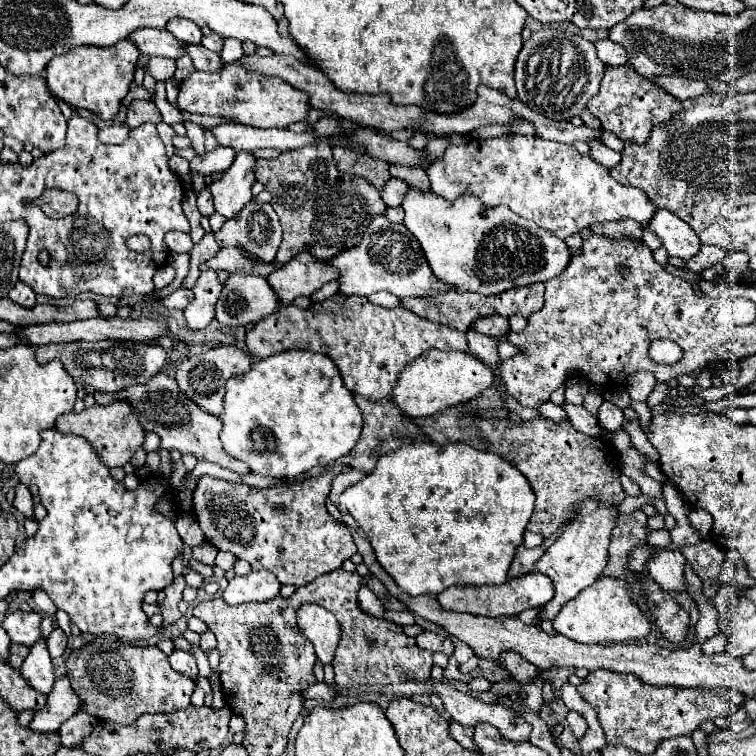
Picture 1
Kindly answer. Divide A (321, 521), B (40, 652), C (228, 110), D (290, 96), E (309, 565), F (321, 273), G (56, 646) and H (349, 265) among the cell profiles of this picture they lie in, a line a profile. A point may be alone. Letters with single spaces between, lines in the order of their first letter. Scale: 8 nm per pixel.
A E
B
C D
F
G
H

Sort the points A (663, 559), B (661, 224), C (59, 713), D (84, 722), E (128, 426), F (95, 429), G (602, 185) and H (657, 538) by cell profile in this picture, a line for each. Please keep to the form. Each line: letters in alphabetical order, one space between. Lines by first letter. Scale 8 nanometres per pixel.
A
B
C
D
E F
G
H

